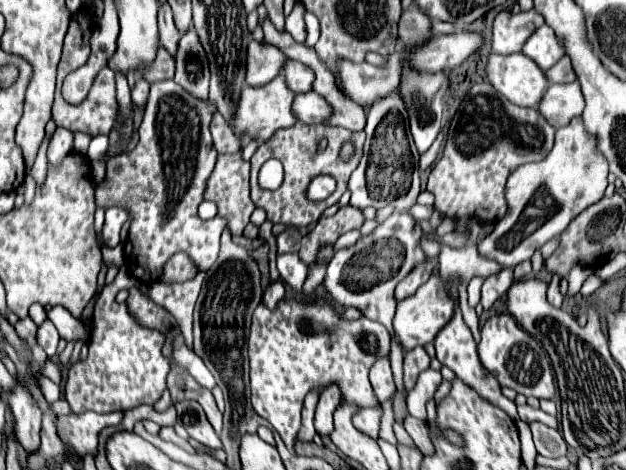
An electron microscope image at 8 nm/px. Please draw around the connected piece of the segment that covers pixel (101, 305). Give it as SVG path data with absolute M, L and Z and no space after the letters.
M116 282L107 284L94 306L92 332L86 360L74 364L68 372L64 398L72 414L86 410L104 414L114 410L130 410L142 404L154 404L166 390L166 374L170 370L168 358L162 356L162 334L146 330L130 318L126 304L116 304Z

